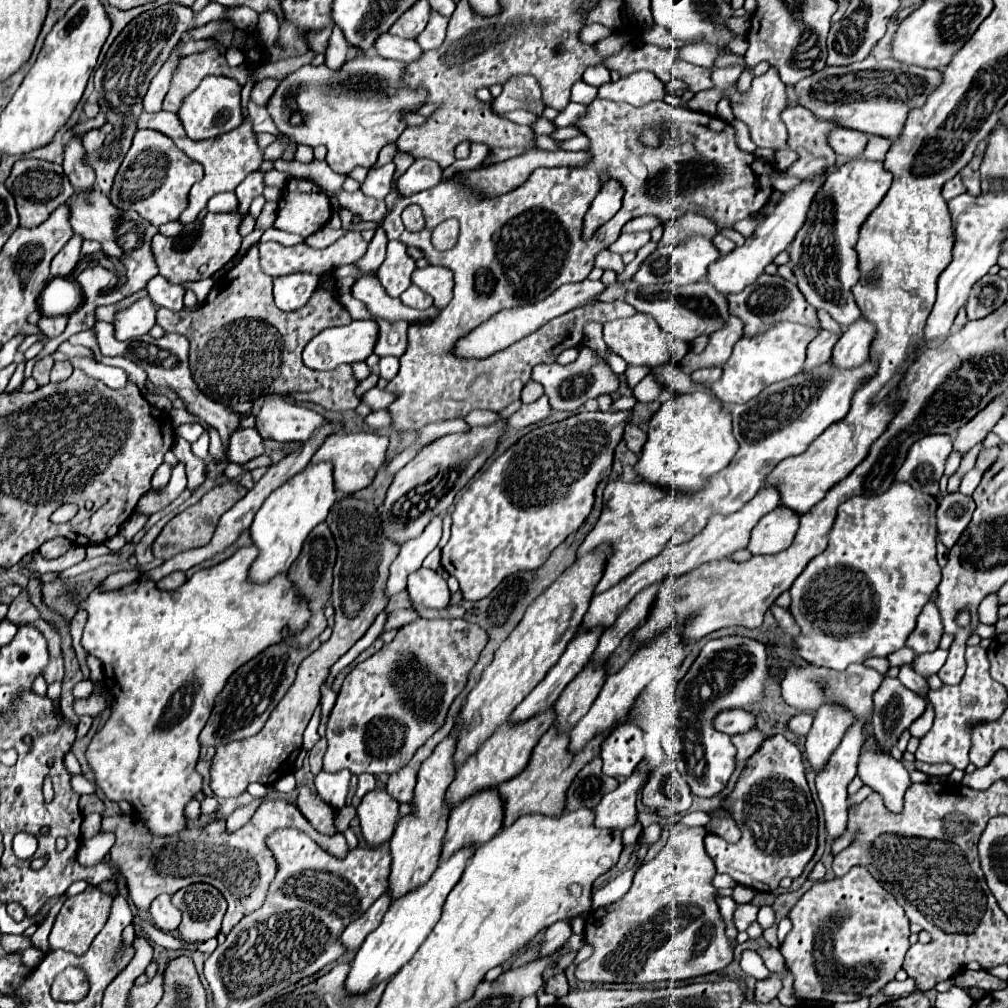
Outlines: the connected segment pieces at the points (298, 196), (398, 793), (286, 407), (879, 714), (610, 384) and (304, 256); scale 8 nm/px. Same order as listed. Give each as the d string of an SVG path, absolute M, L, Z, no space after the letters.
M290 177L282 189L274 227L308 237L322 229L331 214L329 197L322 189L314 189L308 179Z
M450 709L448 717L446 717L446 723L442 725L442 729L436 731L436 733L428 739L428 743L422 745L422 747L416 751L416 755L412 757L412 761L410 761L406 767L402 767L400 771L396 771L396 773L392 773L392 775L388 777L388 781L386 781L386 791L388 791L392 797L396 797L400 803L414 805L416 773L418 773L422 761L424 761L424 759L436 749L436 745L438 745L444 737L448 737L450 729L452 729L454 723L456 723L456 715L458 715L458 711L460 711L460 709Z
M272 395L256 415L256 431L260 437L278 443L304 441L324 423L326 419L316 411L288 403L278 395Z
M884 677L880 689L874 693L872 735L876 747L890 753L900 735L916 721L926 709L922 697L906 689L898 679Z
M582 347L580 355L570 365L534 365L532 369L532 381L540 383L544 387L544 395L550 401L552 411L576 411L580 405L584 405L588 399L596 399L598 395L612 395L618 389L618 377L612 373L610 365L602 363L590 347Z
M346 233L342 239L338 239L336 243L332 243L326 249L312 249L306 243L300 243L296 247L284 247L280 243L264 243L258 245L260 247L260 267L266 275L270 277L282 277L282 275L290 275L290 273L314 273L314 275L324 275L330 269L336 269L340 265L348 265L354 263L356 259L360 259L366 253L368 243L362 239L360 233Z

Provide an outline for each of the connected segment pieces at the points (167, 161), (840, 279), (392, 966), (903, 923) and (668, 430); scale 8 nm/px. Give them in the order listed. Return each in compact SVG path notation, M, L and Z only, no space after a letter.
M142 129L134 135L132 147L118 169L118 177L114 177L108 197L114 205L118 205L118 209L134 209L140 217L158 227L180 217L188 205L190 187L202 177L202 165L180 153L166 135L152 129Z
M854 159L844 163L826 177L810 205L806 223L796 233L788 249L788 265L798 279L798 289L814 309L826 309L838 325L850 325L860 317L860 309L850 291L860 277L854 241L858 241L860 225L882 201L890 183L892 175L878 161Z
M472 845L462 847L458 853L454 853L446 861L440 861L438 869L432 873L432 877L424 885L420 885L418 889L414 889L414 891L406 893L404 897L394 899L390 903L390 909L384 913L380 925L364 939L364 943L360 945L360 949L352 961L350 975L346 979L346 989L350 989L350 993L366 993L376 983L386 981L392 975L396 975L400 971L400 967L412 959L416 949L422 945L426 935L432 931L432 927L440 919L440 909L444 905L446 895L458 883L462 871L466 867L466 861L474 855L474 851L476 851L476 847L472 847Z
M862 865L852 867L840 879L814 883L812 889L808 889L790 909L788 919L792 921L792 929L786 935L780 953L786 967L792 969L794 995L798 999L844 1003L872 997L902 969L904 955L908 951L910 921L896 899Z
M694 391L670 397L652 415L648 423L648 441L636 463L636 471L644 481L654 485L666 485L680 493L696 493L712 473L718 473L730 463L736 449L730 413L724 411L716 397Z

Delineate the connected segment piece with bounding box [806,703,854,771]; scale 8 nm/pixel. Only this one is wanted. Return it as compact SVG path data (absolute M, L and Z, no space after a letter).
M826 703L816 711L812 729L806 735L806 757L814 771L820 771L826 765L852 721L854 715L848 709L842 709L842 705Z

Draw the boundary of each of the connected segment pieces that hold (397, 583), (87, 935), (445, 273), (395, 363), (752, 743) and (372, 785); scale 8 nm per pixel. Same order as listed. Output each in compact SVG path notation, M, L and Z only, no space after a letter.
M444 515L434 517L434 521L430 521L430 525L426 525L422 535L406 541L400 547L400 553L390 567L390 577L386 583L388 597L406 589L406 577L412 571L418 571L422 567L422 561L426 559L426 555L438 545L438 541L442 537L442 519L444 519Z
M86 889L74 897L68 897L66 903L62 905L58 919L54 921L54 927L50 931L50 947L52 949L64 949L74 955L82 955L88 951L92 939L100 933L104 923L110 917L110 907L112 907L112 897L102 893L100 889Z
M424 267L412 273L412 283L422 287L434 299L436 309L444 309L452 297L452 273L442 267Z
M382 357L378 367L380 367L380 377L384 377L386 381L390 381L400 371L400 361L398 361L398 357Z
M750 729L746 733L740 733L740 735L734 735L732 741L734 741L734 747L738 751L736 759L738 761L746 761L748 757L754 755L754 751L760 747L760 743L766 739L766 735L758 729Z
M360 775L360 777L358 777L358 789L356 789L354 797L352 797L352 805L356 807L356 805L360 803L360 799L362 799L366 793L370 793L372 789L376 789L376 779L374 779L372 775Z

